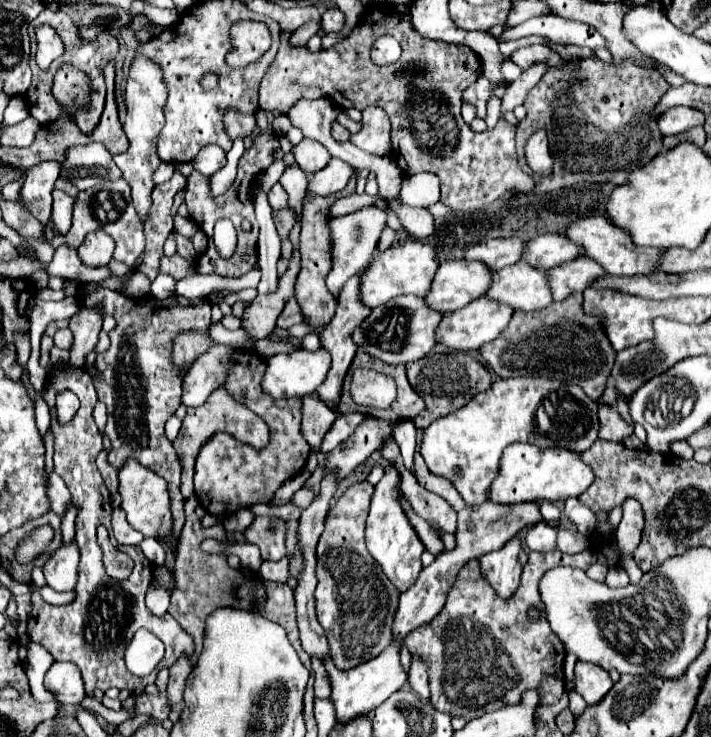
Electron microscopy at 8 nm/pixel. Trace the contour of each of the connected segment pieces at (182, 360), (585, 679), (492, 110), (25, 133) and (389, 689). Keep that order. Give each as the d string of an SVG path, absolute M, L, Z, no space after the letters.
M205 329L205 331L183 331L181 335L177 335L177 339L173 341L173 347L171 347L173 367L181 373L187 371L199 355L209 351L209 347L213 347L213 339L211 339L209 329Z
M577 661L575 667L575 691L589 703L597 703L605 697L605 693L613 687L613 681L609 679L609 673L593 663Z
M493 97L489 101L489 105L487 105L487 117L485 117L487 129L493 129L497 125L497 121L499 121L499 107L501 107L501 99Z
M31 117L23 119L21 123L7 127L1 133L1 145L13 145L13 147L27 147L31 145Z
M393 641L381 655L377 655L375 659L361 663L349 671L339 671L335 669L331 657L324 660L325 669L331 675L331 701L335 703L335 711L337 711L337 719L339 721L349 721L355 715L363 715L369 713L373 707L381 705L387 697L391 697L395 691L399 691L405 683L407 683L407 671L403 669L399 658L400 644Z

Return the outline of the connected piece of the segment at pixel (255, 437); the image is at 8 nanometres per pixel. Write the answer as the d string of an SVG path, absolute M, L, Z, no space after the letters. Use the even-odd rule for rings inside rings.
M223 389L213 391L209 395L209 399L201 407L187 409L187 417L183 419L181 431L179 431L179 435L177 435L175 443L173 443L173 447L175 447L175 451L177 451L179 459L181 459L181 467L183 467L183 473L181 473L181 493L183 493L183 497L193 495L193 465L195 465L195 457L197 457L197 453L201 449L201 443L205 443L209 439L209 435L213 435L217 431L229 431L239 441L249 443L255 449L261 449L261 447L265 447L269 443L269 429L253 411L249 411L241 403L233 401L233 397L227 391L223 391Z

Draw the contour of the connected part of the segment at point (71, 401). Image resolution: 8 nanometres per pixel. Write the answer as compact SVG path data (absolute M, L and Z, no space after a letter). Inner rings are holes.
M64 390L56 397L56 408L58 420L61 423L66 423L73 419L73 415L77 413L77 409L79 409L79 399L77 399L70 390Z

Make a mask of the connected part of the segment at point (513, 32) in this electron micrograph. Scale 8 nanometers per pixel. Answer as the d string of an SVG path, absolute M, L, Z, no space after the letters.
M557 15L533 17L517 27L507 29L499 39L519 39L527 35L543 35L553 43L571 43L589 49L606 47L605 39L601 39L601 35L593 27L577 21L565 21Z

